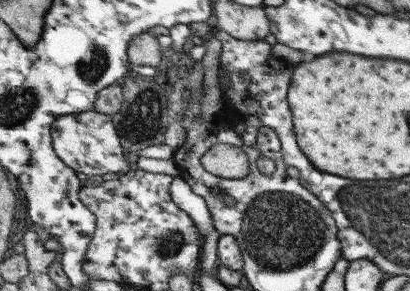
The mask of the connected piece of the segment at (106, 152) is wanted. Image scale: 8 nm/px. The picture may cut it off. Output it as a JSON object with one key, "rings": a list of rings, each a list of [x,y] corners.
{"rings":[[[91,110],[63,116],[54,123],[51,137],[59,156],[82,175],[102,176],[107,179],[112,175],[119,177],[131,172],[131,162],[123,150],[124,144],[113,115]]]}

